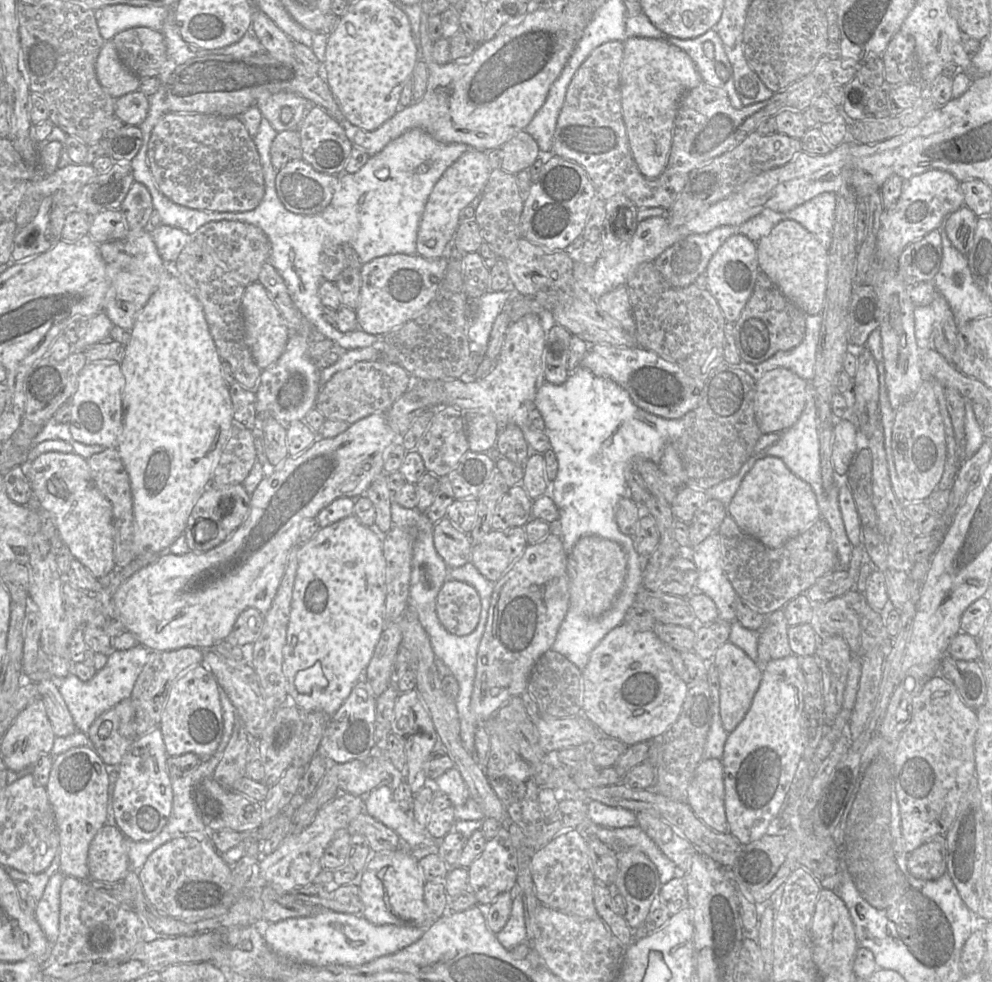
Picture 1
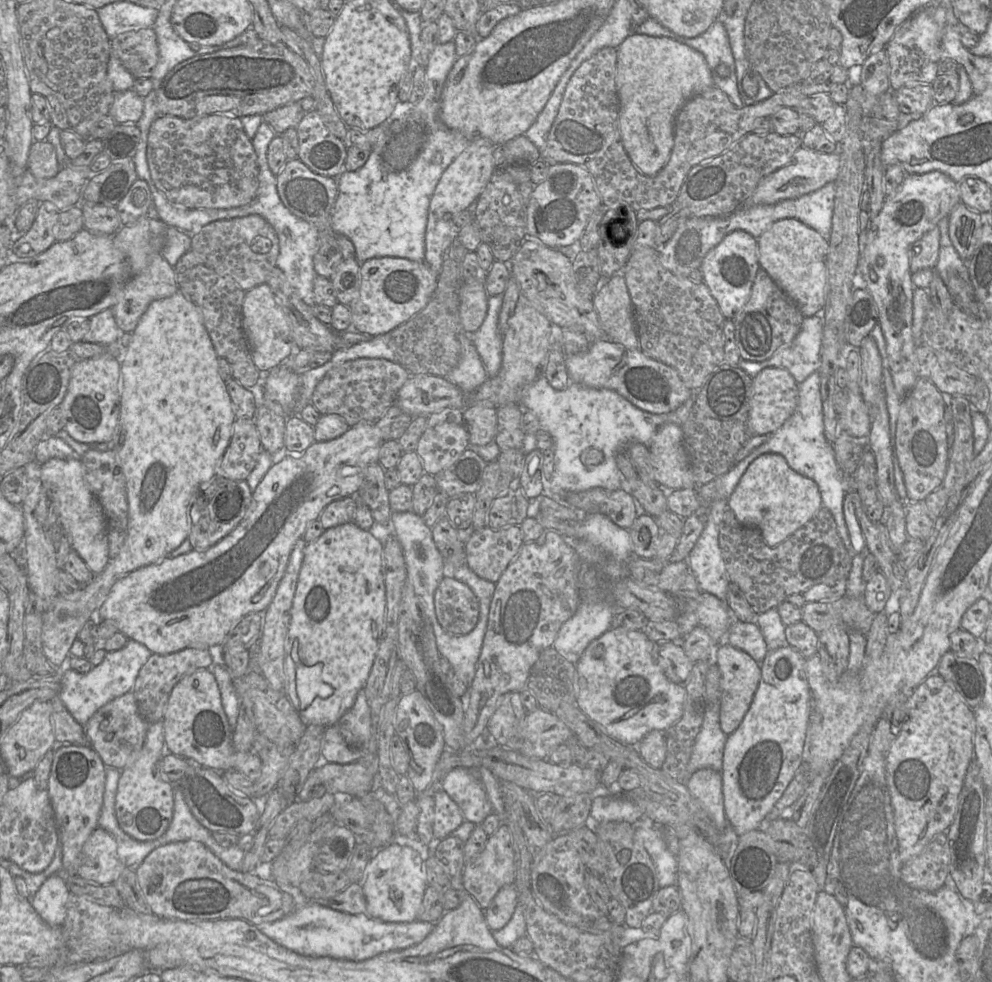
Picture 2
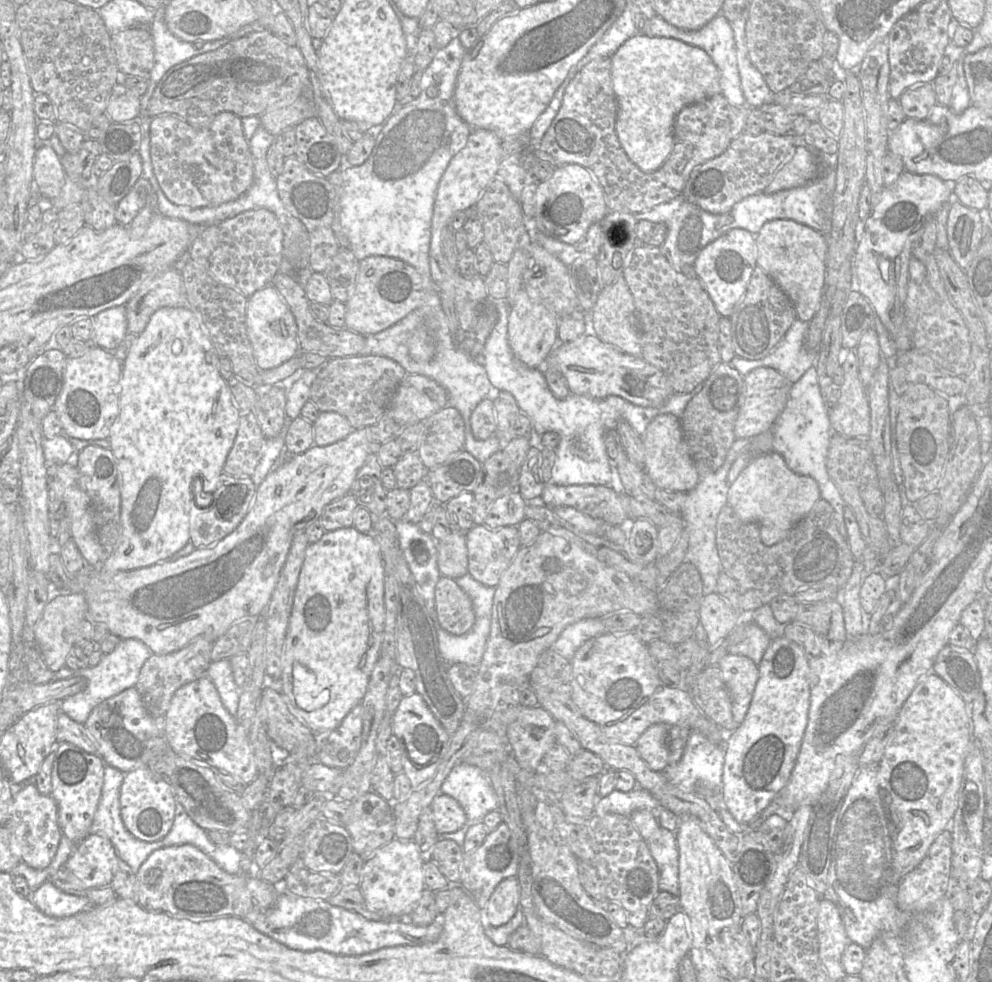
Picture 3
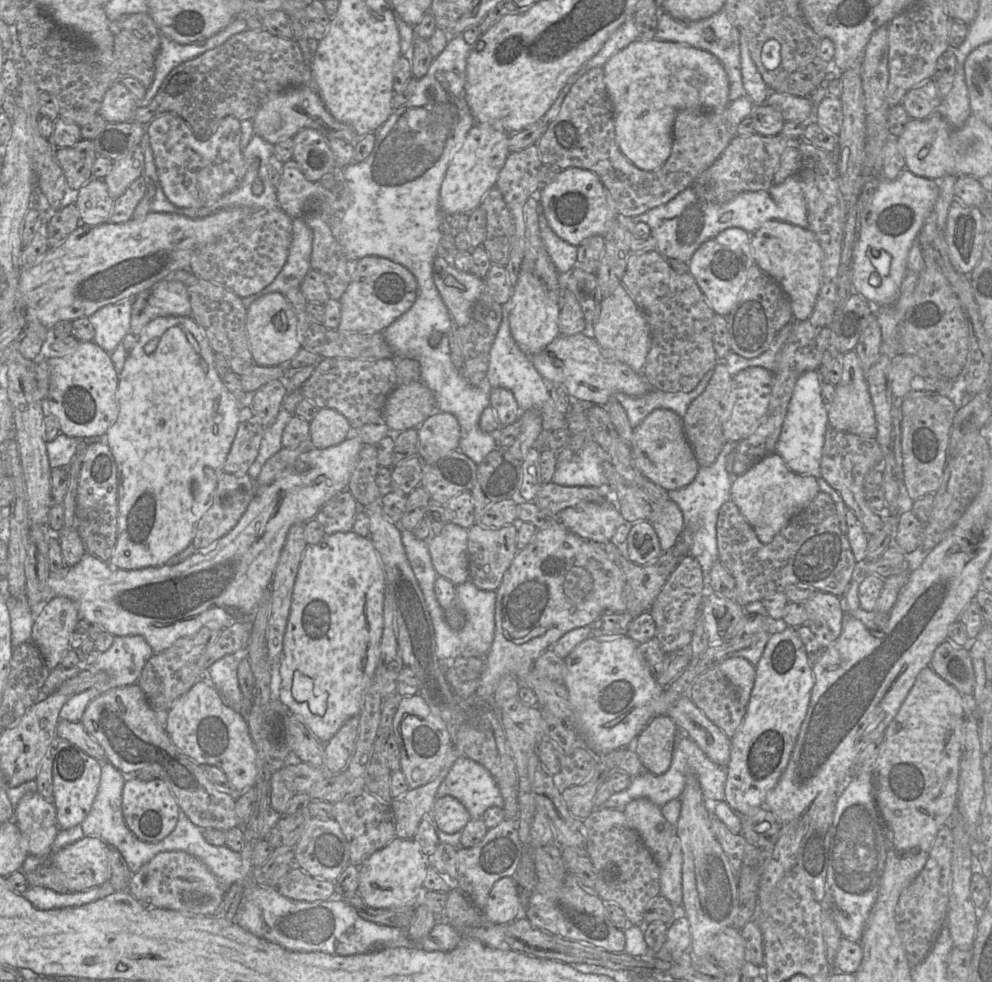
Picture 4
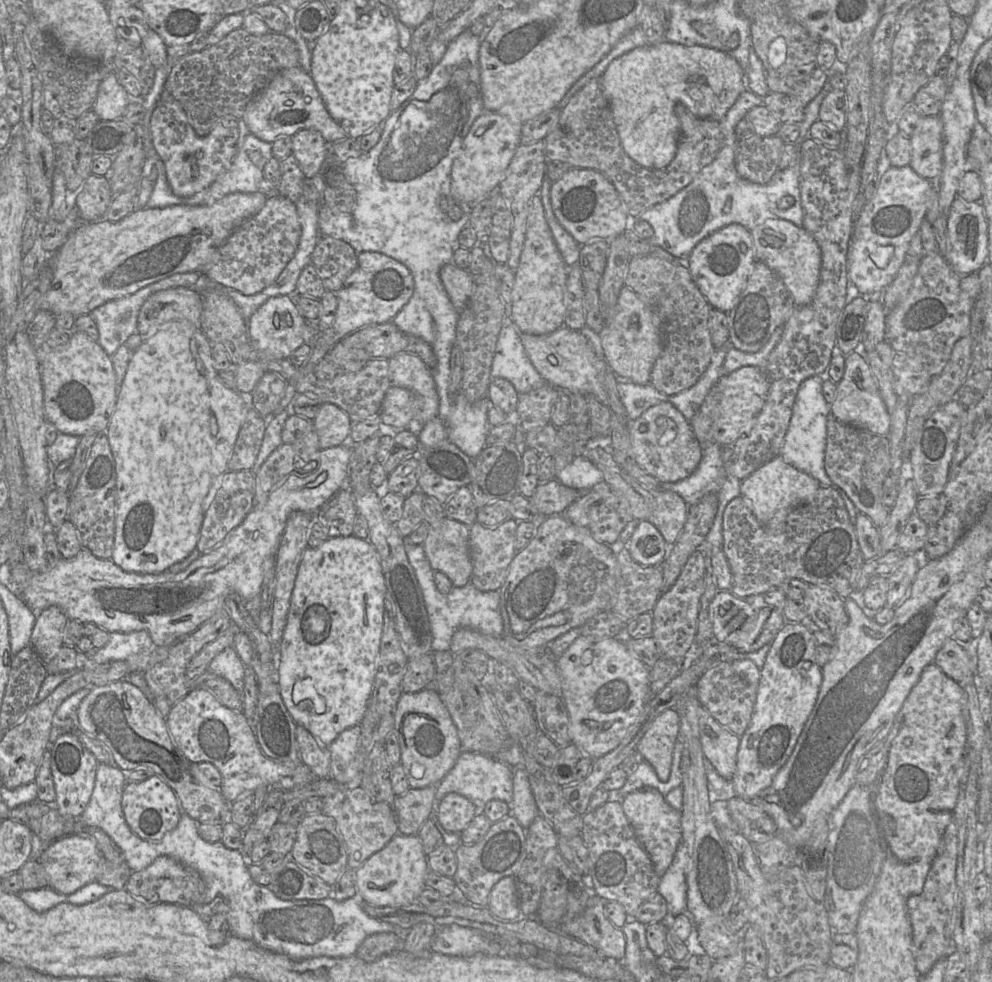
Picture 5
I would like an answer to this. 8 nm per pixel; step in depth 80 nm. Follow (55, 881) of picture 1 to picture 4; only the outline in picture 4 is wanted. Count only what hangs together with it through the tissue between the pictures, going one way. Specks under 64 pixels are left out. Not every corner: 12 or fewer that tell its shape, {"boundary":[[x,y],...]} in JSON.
{"boundary":[[110,884],[59,893],[28,886],[21,894],[40,910],[76,907],[114,892]]}

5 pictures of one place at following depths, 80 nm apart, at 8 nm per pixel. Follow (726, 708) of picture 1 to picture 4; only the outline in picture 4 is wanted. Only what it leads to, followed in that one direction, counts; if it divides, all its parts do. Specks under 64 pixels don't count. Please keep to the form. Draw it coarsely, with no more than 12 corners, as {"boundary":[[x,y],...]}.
{"boundary":[[726,657],[719,669],[747,705],[756,667],[744,658]]}

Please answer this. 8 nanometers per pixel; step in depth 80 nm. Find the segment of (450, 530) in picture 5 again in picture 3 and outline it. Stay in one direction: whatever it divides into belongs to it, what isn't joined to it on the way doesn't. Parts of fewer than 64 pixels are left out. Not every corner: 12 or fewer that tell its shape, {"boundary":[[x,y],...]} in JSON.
{"boundary":[[452,531],[436,541],[441,576],[468,573],[465,533]]}

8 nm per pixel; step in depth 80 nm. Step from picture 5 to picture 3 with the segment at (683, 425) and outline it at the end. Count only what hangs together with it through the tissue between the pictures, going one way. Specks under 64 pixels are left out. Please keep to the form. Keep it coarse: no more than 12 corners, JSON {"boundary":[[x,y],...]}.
{"boundary":[[656,416],[641,436],[644,470],[658,489],[699,482],[681,422]]}

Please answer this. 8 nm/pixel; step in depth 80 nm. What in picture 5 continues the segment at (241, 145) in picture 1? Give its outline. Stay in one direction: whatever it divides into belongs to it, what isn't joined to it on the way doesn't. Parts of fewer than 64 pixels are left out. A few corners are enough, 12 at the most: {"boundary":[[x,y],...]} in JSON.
{"boundary":[[164,89],[153,146],[179,197],[209,187],[238,152],[237,119],[199,137]]}

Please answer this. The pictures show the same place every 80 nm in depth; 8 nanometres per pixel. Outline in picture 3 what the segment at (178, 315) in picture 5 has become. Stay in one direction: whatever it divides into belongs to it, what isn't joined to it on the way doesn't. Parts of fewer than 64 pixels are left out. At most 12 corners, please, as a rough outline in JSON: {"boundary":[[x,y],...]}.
{"boundary":[[178,270],[144,282],[126,303],[127,330],[146,328],[162,307],[185,307]]}

